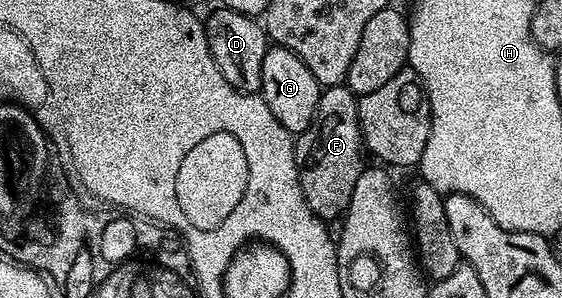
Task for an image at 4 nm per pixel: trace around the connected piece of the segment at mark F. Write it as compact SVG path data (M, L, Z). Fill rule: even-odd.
M344 84L325 87L318 98L310 126L299 133L295 145L296 165L300 168L298 178L310 210L322 221L343 217L350 206L350 194L354 194L358 174L362 174L366 167L366 149L358 122L356 93Z

